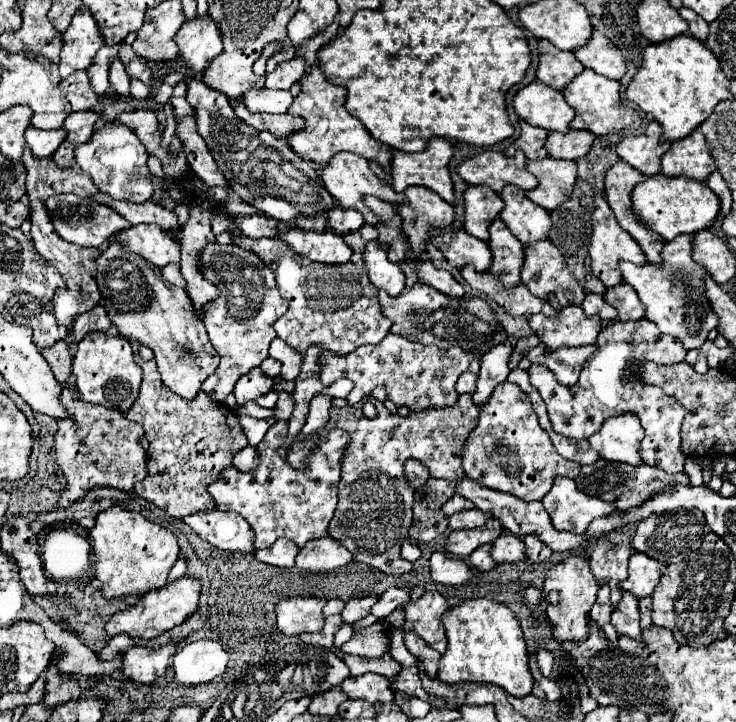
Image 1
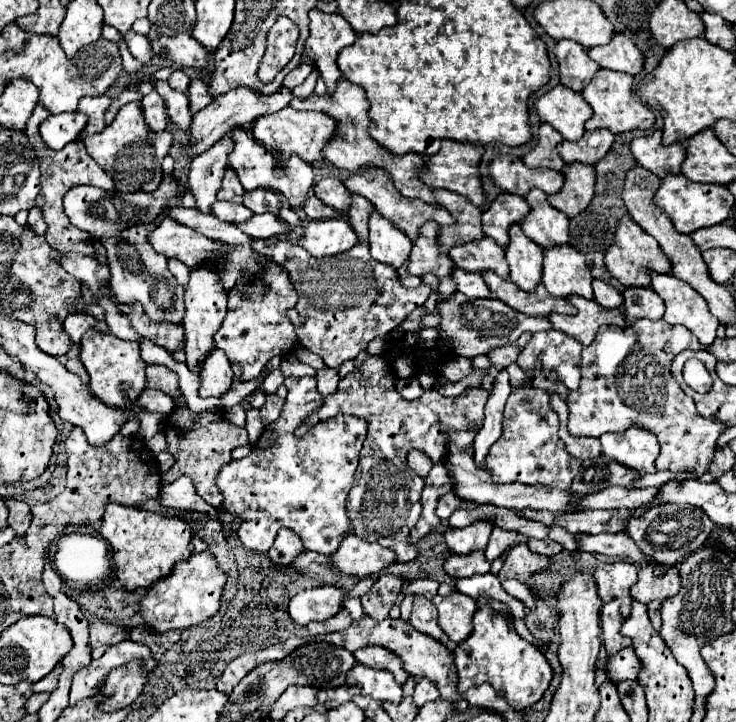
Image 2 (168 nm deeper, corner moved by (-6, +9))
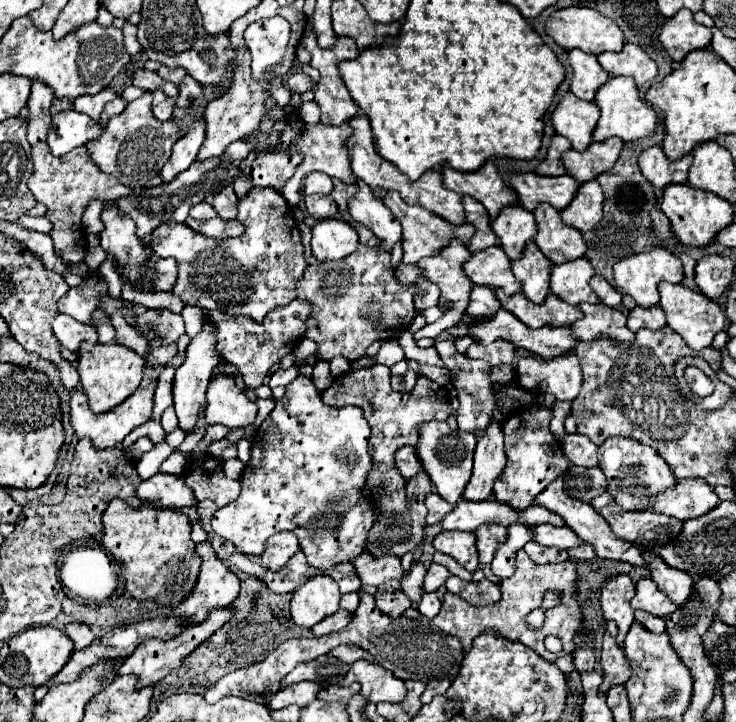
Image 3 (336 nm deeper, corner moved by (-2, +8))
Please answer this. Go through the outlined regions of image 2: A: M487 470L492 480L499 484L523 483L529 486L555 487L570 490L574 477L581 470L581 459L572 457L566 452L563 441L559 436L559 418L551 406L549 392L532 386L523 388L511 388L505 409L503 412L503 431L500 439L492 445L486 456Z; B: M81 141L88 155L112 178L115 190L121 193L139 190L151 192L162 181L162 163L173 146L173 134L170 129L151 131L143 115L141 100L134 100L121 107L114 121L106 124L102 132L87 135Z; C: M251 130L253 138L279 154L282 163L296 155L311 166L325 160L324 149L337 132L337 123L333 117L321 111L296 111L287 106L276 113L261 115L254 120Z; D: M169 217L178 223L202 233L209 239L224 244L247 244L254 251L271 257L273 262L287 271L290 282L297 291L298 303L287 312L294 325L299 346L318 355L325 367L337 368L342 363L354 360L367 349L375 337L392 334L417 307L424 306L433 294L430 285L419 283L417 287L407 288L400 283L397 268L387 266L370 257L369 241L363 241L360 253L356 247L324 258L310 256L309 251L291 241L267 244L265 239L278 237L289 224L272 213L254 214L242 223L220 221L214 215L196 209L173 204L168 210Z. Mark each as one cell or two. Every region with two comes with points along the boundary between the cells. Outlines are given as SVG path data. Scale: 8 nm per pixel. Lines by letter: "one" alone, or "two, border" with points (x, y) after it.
A: one
B: one
C: one
D: two, border (235, 223), (249, 236), (264, 240)

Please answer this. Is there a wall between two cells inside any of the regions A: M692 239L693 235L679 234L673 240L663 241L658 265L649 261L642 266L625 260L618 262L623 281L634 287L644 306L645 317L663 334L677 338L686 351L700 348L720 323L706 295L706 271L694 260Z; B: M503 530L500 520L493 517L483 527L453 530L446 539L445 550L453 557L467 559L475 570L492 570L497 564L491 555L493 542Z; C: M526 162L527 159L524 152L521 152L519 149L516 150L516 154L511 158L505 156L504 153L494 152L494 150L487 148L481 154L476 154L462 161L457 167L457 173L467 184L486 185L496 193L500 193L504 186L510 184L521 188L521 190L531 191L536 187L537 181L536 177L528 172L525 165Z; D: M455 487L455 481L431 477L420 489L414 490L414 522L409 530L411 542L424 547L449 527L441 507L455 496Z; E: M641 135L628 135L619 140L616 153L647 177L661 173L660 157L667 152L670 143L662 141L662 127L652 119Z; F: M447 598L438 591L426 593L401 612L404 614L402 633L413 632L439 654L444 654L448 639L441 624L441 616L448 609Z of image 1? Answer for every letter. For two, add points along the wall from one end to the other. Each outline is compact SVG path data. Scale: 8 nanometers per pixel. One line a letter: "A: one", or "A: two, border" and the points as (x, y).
A: one
B: two, border (492, 543), (486, 542), (480, 545), (466, 558)
C: one
D: one
E: one
F: one

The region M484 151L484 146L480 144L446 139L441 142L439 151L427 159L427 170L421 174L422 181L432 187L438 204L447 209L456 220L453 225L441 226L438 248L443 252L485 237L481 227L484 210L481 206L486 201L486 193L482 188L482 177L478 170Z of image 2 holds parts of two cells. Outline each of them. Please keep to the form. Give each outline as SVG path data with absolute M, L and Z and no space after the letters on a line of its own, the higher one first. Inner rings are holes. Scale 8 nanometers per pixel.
M446 139L441 142L439 151L427 159L427 170L421 174L422 181L433 189L446 189L470 199L473 205L481 207L486 201L485 189L482 188L482 177L478 170L484 146L463 143Z
M433 189L434 198L439 205L447 209L456 223L441 226L438 248L449 252L452 247L479 241L485 237L481 227L483 208L473 205L467 197L446 189Z

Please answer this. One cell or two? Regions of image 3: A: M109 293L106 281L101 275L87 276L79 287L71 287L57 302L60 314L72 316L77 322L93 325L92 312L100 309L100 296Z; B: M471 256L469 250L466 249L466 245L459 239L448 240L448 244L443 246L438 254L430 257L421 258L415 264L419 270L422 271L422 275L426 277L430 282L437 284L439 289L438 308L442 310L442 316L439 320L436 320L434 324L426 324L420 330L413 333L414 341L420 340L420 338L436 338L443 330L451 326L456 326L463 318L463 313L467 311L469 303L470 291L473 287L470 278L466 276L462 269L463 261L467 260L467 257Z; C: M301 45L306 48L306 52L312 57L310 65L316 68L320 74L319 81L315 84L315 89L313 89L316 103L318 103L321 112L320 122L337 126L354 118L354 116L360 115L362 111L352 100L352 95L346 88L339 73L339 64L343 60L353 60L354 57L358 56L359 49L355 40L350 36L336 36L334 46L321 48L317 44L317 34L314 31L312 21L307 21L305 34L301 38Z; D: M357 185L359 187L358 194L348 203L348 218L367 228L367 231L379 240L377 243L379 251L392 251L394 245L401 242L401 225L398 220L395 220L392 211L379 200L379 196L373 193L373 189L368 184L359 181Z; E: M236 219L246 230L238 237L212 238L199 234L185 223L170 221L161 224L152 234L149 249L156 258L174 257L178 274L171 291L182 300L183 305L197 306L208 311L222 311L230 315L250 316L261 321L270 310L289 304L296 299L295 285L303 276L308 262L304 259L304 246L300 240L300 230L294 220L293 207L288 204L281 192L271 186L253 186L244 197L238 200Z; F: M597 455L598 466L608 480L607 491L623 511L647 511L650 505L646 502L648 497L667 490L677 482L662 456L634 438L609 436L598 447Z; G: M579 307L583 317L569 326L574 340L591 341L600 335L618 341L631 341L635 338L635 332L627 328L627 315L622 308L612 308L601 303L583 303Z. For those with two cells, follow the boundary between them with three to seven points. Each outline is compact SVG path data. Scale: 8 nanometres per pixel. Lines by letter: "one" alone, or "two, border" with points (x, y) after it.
A: one
B: one
C: one
D: one
E: one
F: one
G: one

